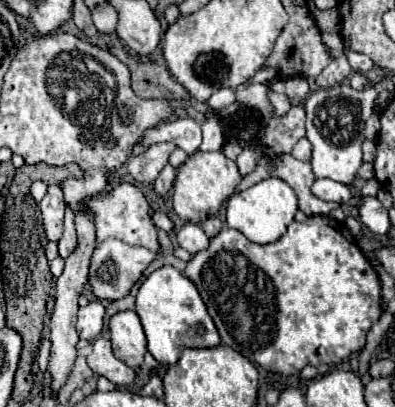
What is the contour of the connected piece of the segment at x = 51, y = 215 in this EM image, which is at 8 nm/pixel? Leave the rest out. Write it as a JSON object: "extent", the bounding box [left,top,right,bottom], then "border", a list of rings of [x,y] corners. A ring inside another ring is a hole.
{"extent":[38,185,64,241],"border":[[[50,185],[46,197],[38,203],[44,231],[48,241],[58,241],[62,237],[62,219],[64,219],[64,195],[58,185]]]}

